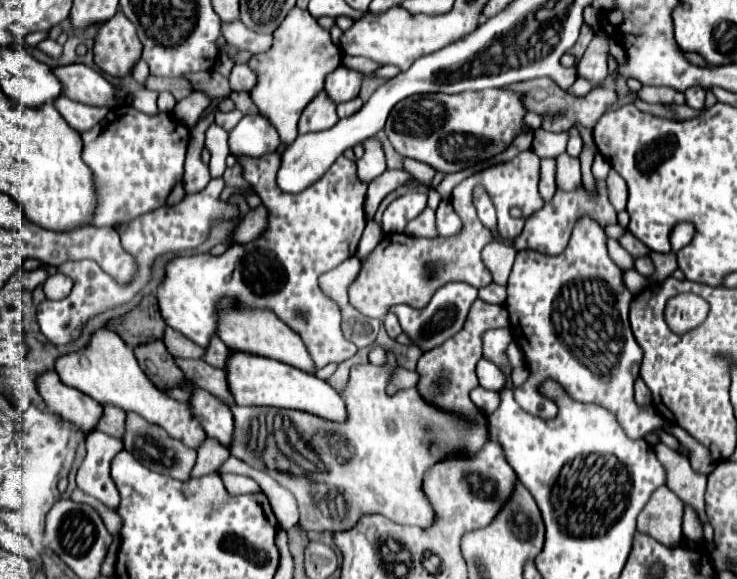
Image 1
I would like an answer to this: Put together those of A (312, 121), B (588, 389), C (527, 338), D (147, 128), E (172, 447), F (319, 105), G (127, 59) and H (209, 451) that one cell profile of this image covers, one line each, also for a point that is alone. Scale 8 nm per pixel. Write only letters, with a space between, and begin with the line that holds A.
A F
B C
D
E
G
H

